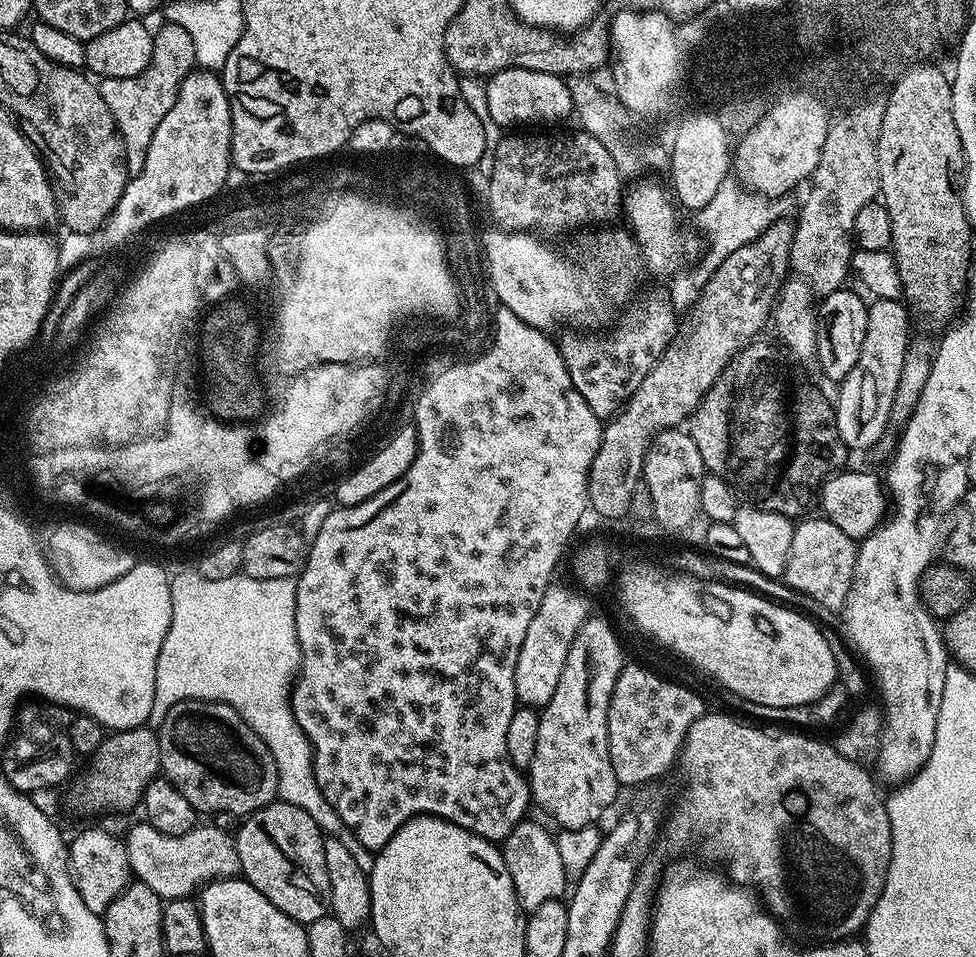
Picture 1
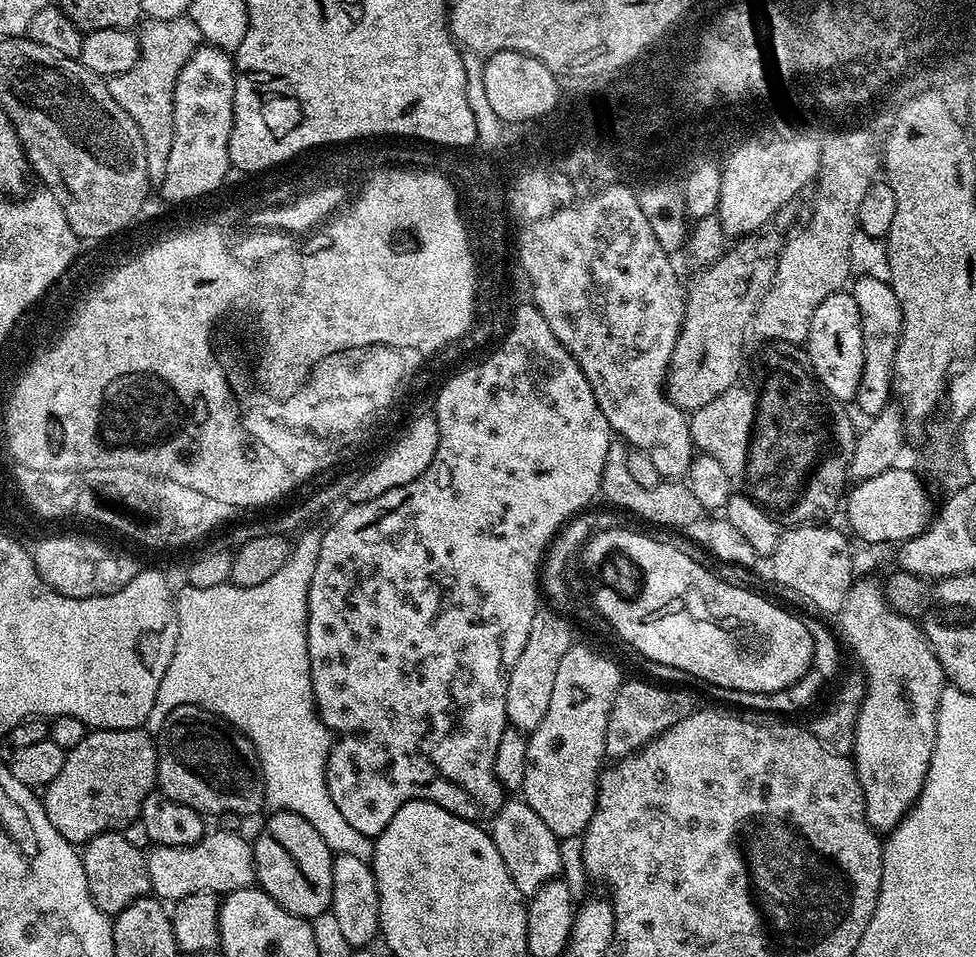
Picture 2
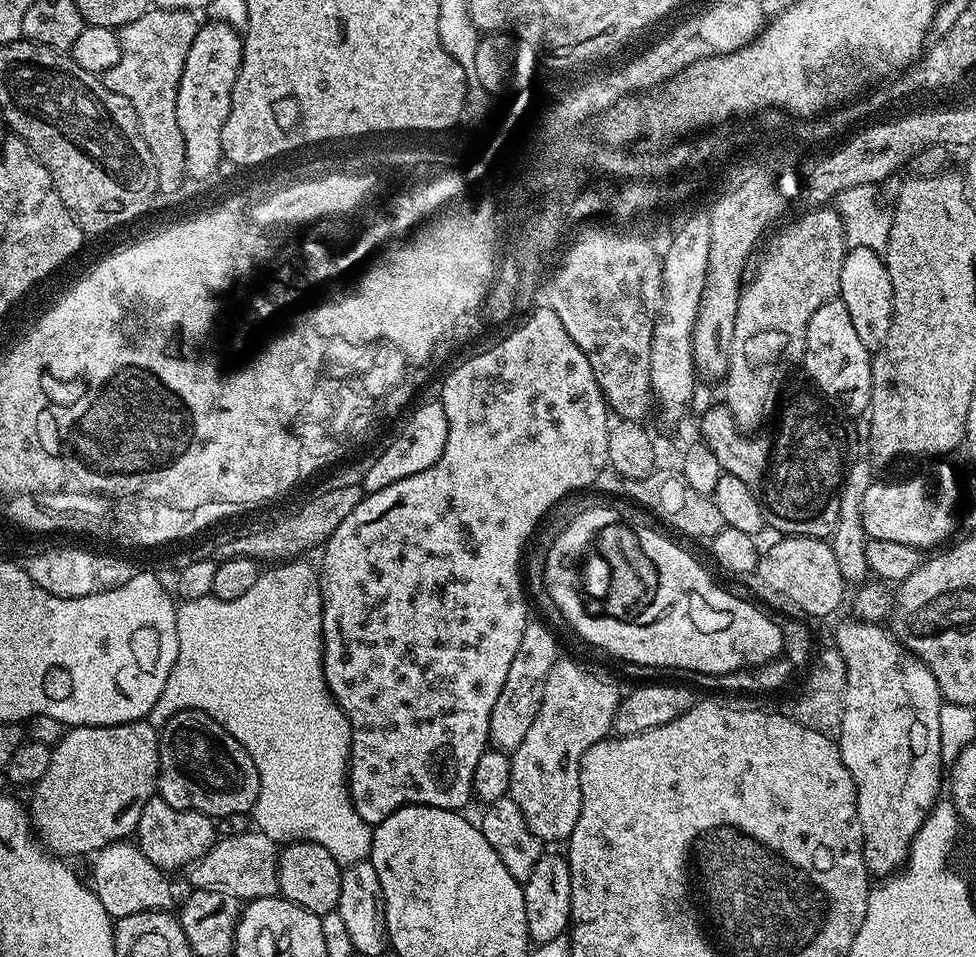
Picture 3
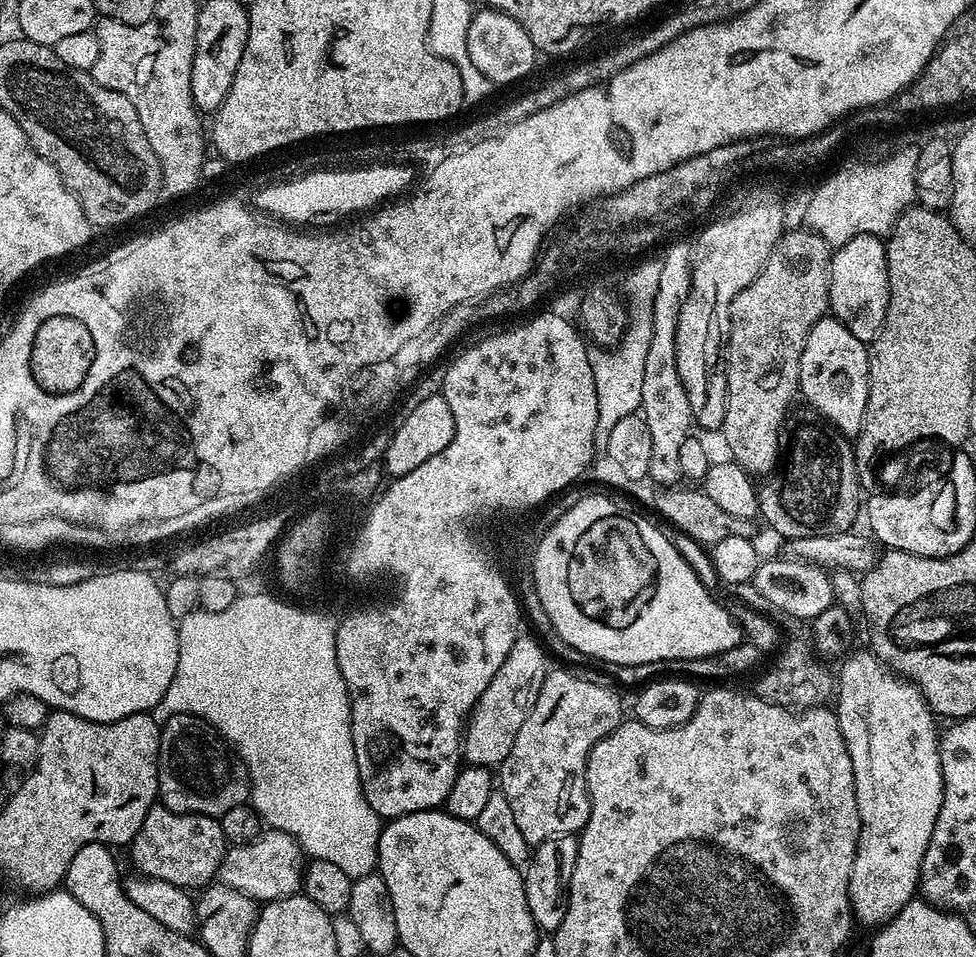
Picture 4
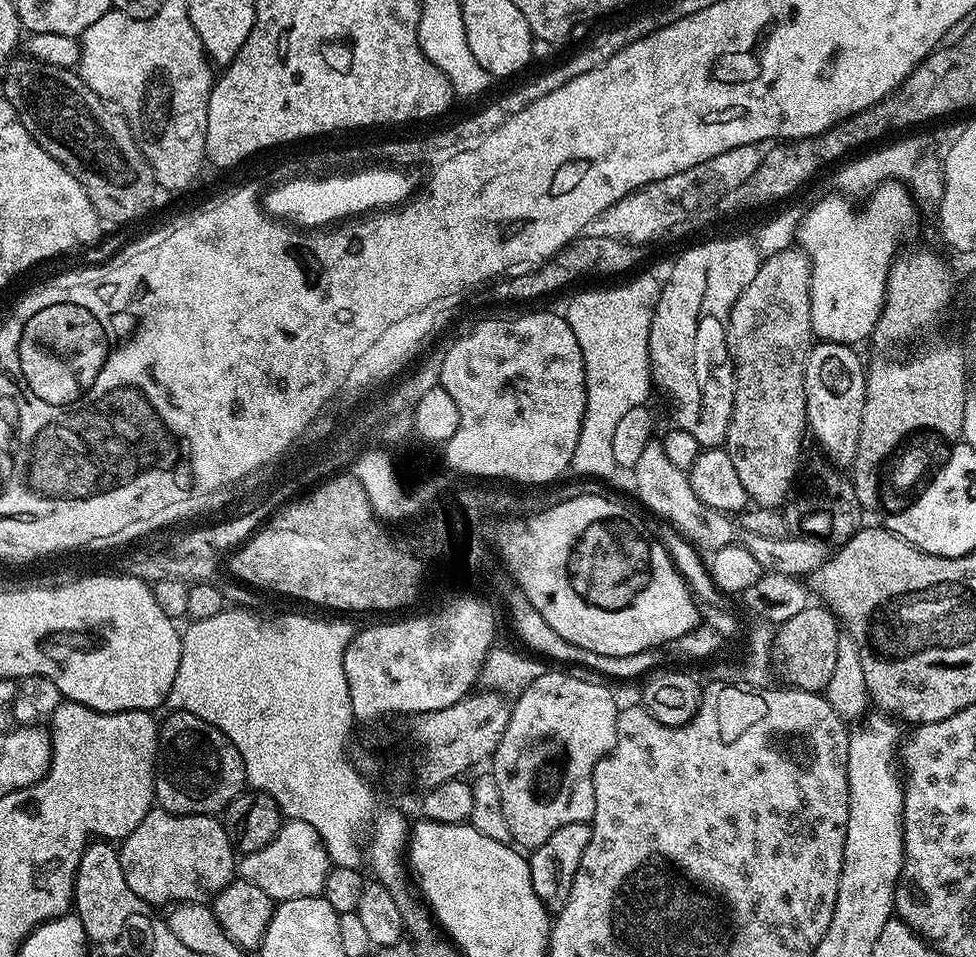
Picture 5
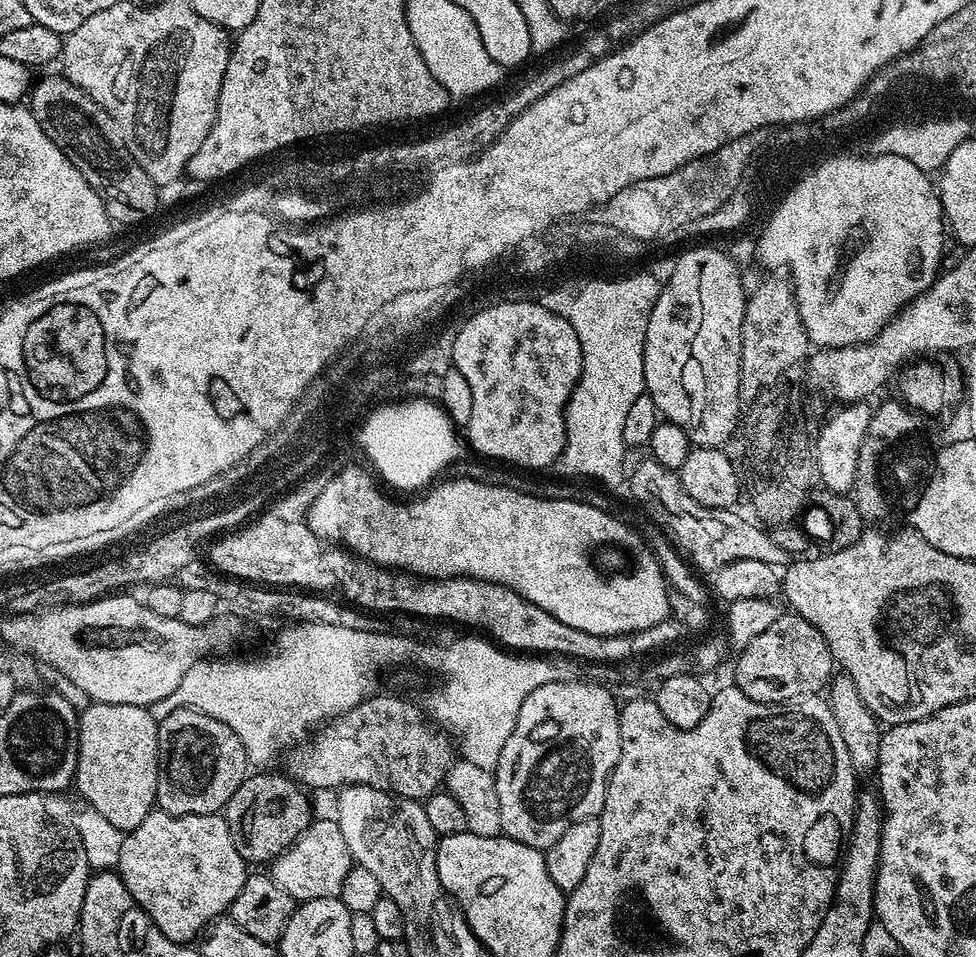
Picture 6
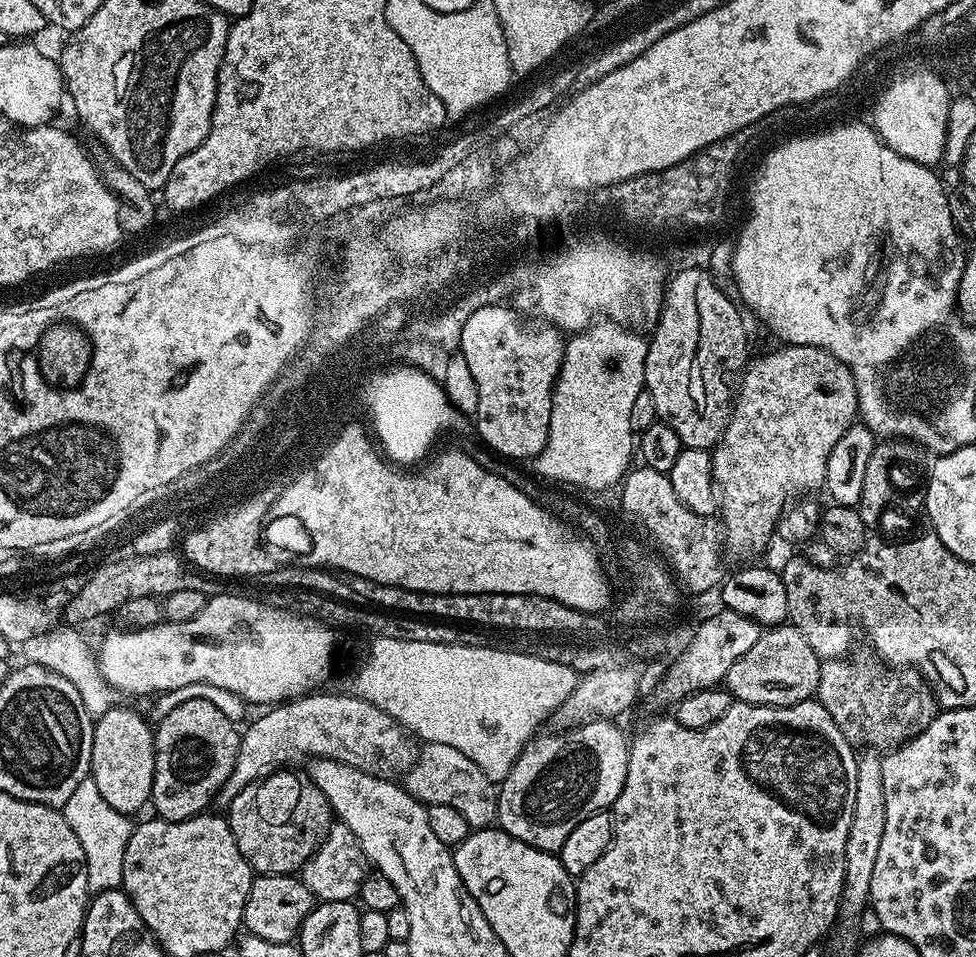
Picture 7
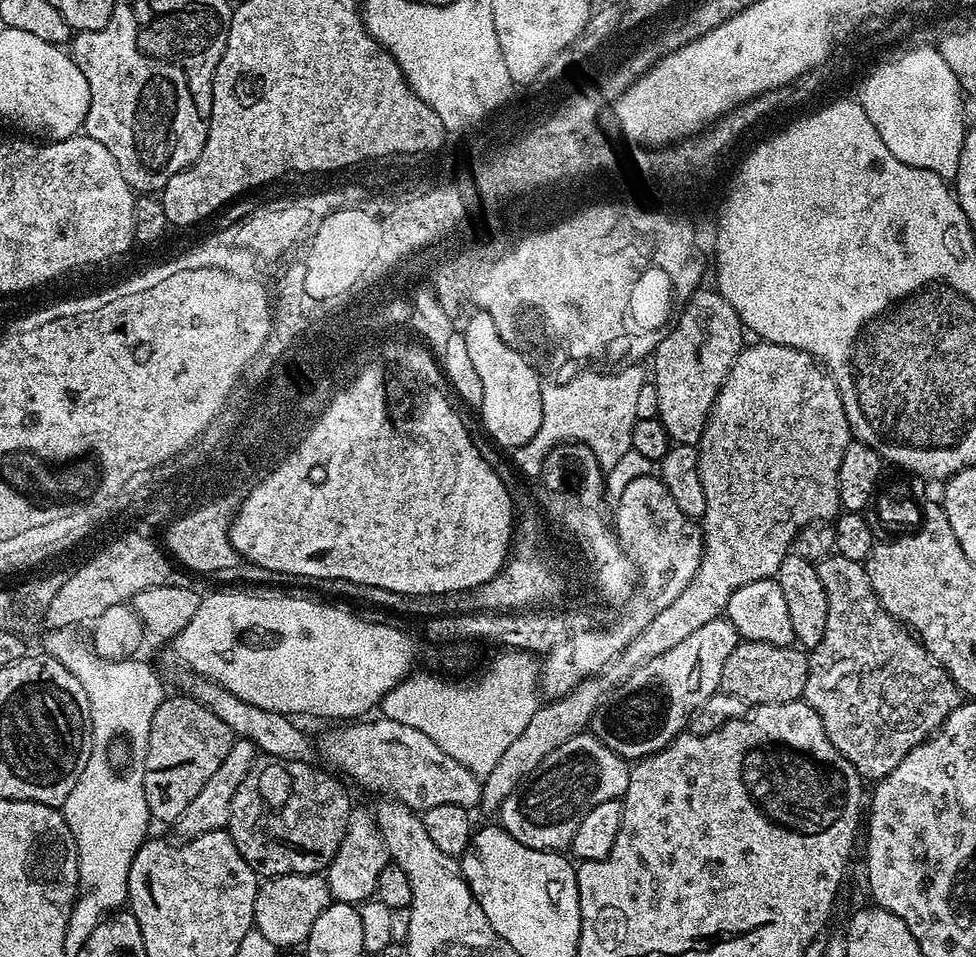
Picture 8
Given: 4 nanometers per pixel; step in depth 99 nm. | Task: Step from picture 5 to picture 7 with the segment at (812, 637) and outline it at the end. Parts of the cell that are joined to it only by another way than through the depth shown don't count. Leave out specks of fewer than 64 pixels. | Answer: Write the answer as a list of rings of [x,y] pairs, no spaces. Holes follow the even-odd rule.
[[[790,622],[777,624],[761,631],[758,642],[730,666],[726,688],[739,703],[762,706],[790,706],[815,697],[820,665],[818,654]]]

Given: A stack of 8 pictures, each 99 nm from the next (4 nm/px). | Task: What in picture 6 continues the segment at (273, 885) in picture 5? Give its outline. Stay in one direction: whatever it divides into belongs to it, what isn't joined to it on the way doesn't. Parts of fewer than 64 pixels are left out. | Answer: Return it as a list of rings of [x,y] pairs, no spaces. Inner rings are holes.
[[[316,818],[277,860],[271,861],[270,875],[275,884],[282,886],[282,890],[286,890],[286,894],[290,894],[293,900],[303,902],[314,898],[339,896],[342,882],[346,880],[346,874],[353,866],[353,858],[335,819]]]

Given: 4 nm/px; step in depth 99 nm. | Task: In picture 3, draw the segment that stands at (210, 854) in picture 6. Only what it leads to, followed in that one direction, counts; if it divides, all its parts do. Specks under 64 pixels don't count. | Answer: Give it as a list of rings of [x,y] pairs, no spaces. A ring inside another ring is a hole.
[[[159,794],[146,802],[146,810],[142,810],[142,818],[138,818],[138,826],[134,833],[142,854],[154,862],[154,866],[165,870],[171,868],[187,869],[192,861],[206,854],[218,839],[218,828],[213,817],[201,812],[178,810],[170,806]]]

